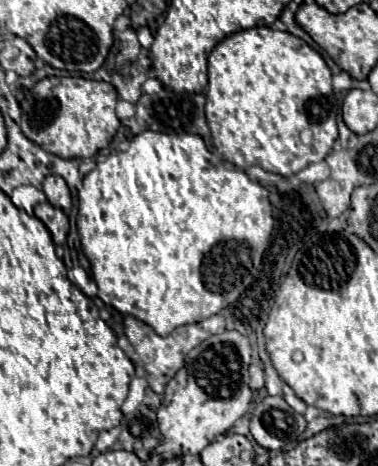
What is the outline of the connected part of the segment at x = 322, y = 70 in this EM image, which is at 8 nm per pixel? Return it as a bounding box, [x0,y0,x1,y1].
[205,27,337,175]

